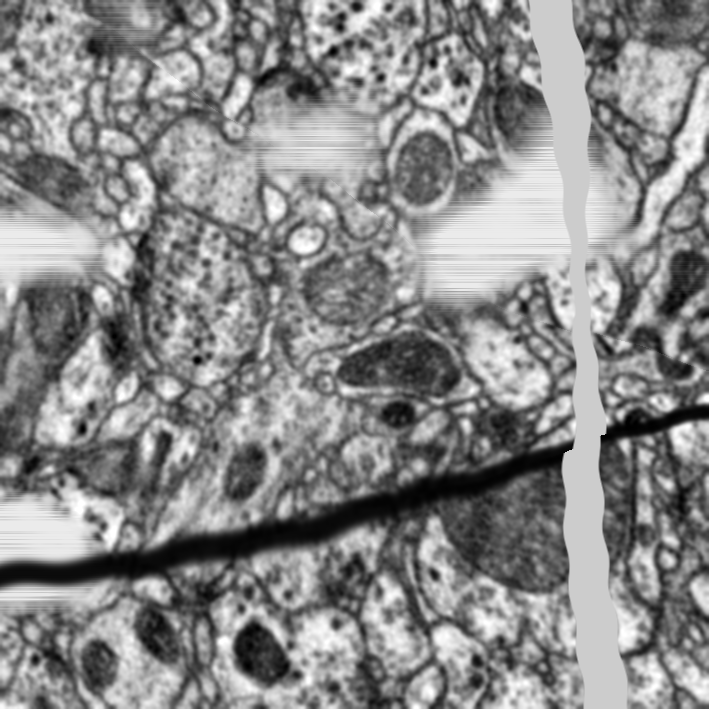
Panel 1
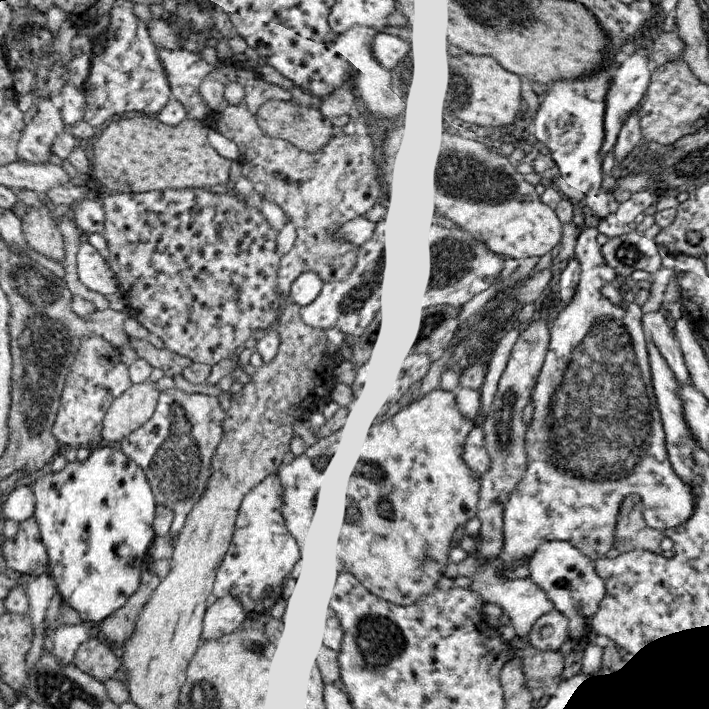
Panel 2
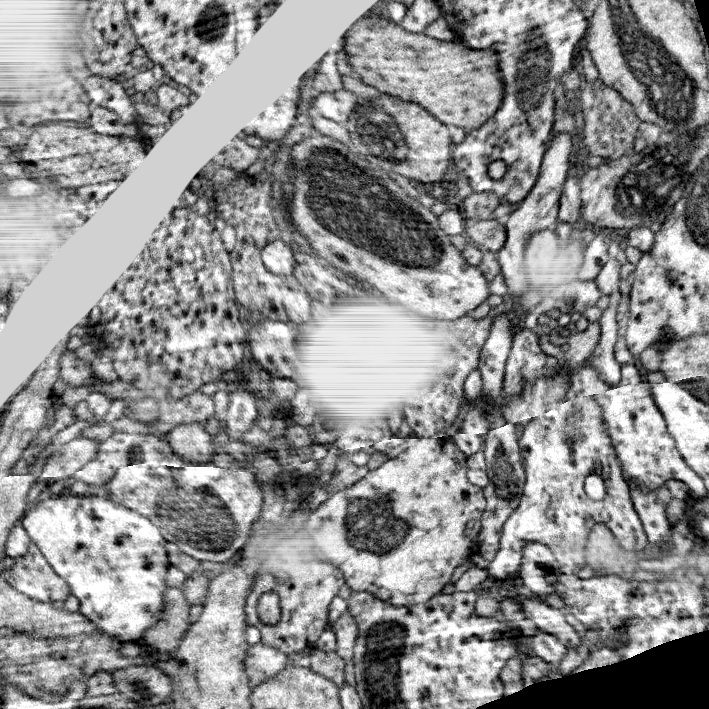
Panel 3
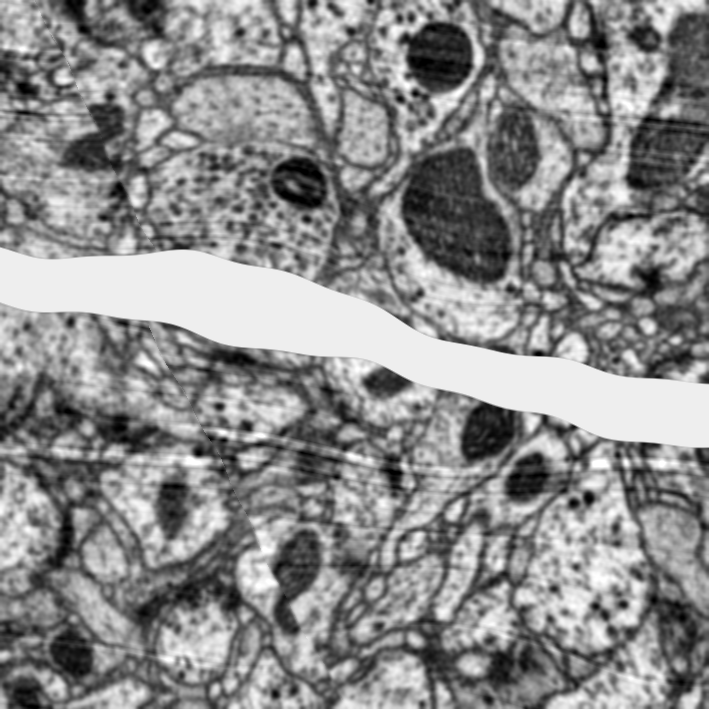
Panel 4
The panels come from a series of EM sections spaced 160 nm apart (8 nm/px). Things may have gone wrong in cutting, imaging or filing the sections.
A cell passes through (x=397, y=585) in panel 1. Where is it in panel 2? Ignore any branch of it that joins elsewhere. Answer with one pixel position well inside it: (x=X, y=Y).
(x=526, y=605)

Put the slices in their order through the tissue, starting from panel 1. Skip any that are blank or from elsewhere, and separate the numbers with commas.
1, 2, 3, 4

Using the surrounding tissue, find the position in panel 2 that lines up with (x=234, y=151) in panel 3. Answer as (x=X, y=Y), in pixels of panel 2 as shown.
(x=300, y=124)

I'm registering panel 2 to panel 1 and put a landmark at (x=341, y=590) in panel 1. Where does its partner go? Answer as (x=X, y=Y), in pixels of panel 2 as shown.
(x=435, y=564)

